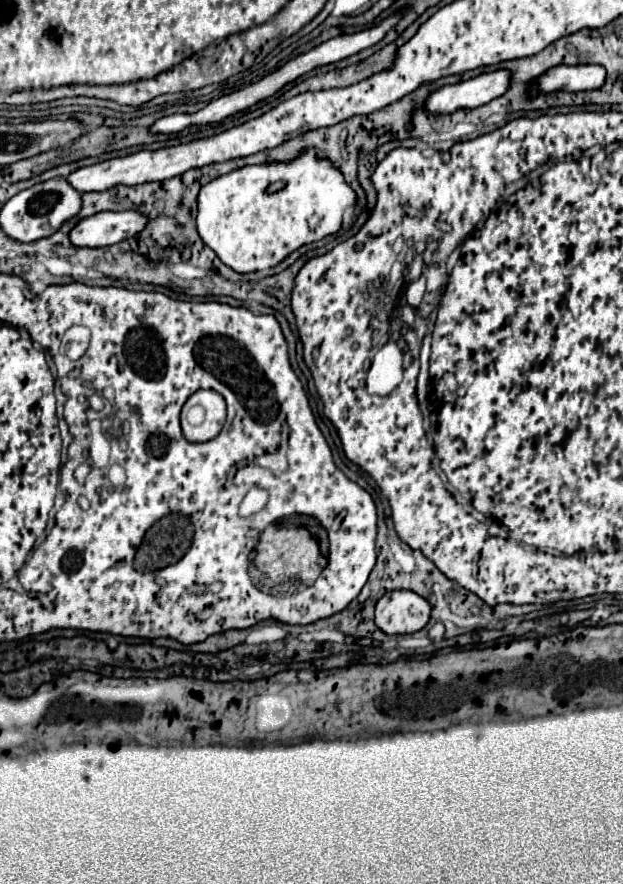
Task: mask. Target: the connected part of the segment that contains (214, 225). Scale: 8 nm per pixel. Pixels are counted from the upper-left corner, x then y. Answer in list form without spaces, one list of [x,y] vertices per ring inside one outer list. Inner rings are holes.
[[[311,148],[303,150],[303,154],[289,164],[275,162],[263,166],[245,166],[205,184],[199,192],[197,230],[203,242],[213,248],[215,254],[235,272],[255,272],[279,264],[303,244],[311,244],[335,234],[341,228],[341,216],[345,208],[353,206],[353,202],[355,192],[345,184],[341,172],[333,168],[331,162],[315,158]]]

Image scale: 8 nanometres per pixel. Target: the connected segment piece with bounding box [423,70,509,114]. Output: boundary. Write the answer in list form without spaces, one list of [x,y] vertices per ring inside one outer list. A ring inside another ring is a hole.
[[[507,70],[479,74],[477,78],[441,86],[439,90],[431,92],[423,102],[423,110],[429,114],[453,114],[459,108],[477,108],[501,96],[507,90],[507,86]]]

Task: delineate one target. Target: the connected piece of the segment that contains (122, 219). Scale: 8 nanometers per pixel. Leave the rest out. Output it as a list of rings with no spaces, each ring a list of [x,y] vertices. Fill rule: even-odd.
[[[133,210],[97,212],[89,218],[79,220],[71,230],[69,240],[73,246],[79,246],[79,248],[81,246],[103,248],[135,236],[139,230],[143,230],[145,224],[147,224],[147,218],[143,218]]]

